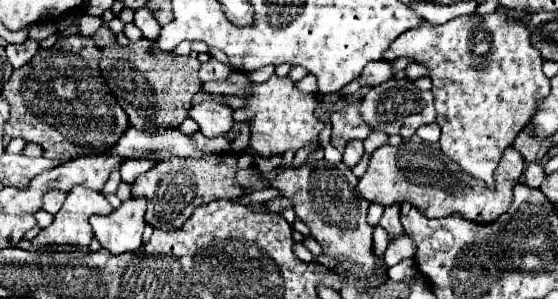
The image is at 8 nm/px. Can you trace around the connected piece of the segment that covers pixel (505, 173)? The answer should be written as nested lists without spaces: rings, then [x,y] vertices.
[[[404,141],[398,147],[382,145],[372,155],[368,171],[360,179],[358,189],[370,203],[380,203],[384,207],[412,203],[422,215],[430,219],[442,219],[452,213],[458,213],[474,223],[492,223],[508,211],[512,203],[512,189],[520,181],[522,171],[522,155],[514,147],[508,147],[494,171],[494,187],[488,187],[484,181],[464,175],[460,167],[456,167],[456,163],[444,163],[444,153],[438,145]]]

